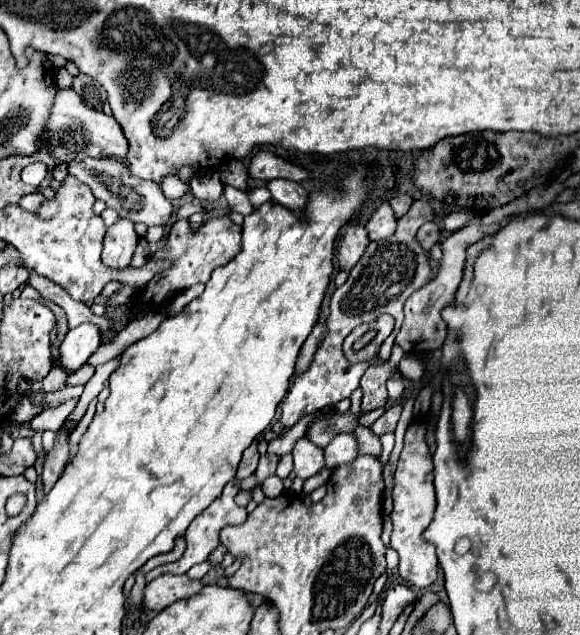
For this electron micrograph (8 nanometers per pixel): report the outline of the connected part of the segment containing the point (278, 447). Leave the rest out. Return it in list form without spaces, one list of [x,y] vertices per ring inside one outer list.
[[[305,416],[305,418],[301,418],[301,420],[299,420],[291,430],[287,430],[281,438],[275,438],[275,440],[269,444],[269,450],[267,450],[267,452],[271,452],[271,454],[279,454],[279,456],[289,454],[289,452],[293,450],[295,442],[297,442],[299,438],[305,436],[305,432],[307,432],[307,424],[309,424],[311,418],[313,418],[313,416]]]

